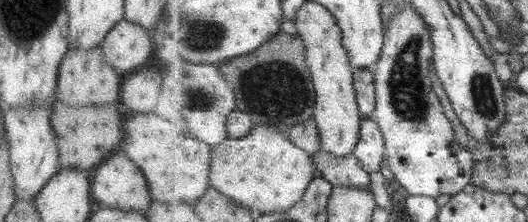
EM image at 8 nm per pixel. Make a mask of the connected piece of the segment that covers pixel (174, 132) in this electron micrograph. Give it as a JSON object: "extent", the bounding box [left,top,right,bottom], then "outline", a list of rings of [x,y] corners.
{"extent":[122,113,213,205],"outline":[[[136,113],[124,123],[122,151],[144,175],[149,195],[160,203],[195,205],[211,185],[213,146],[194,137],[188,123],[182,119],[168,121],[154,113]]]}

